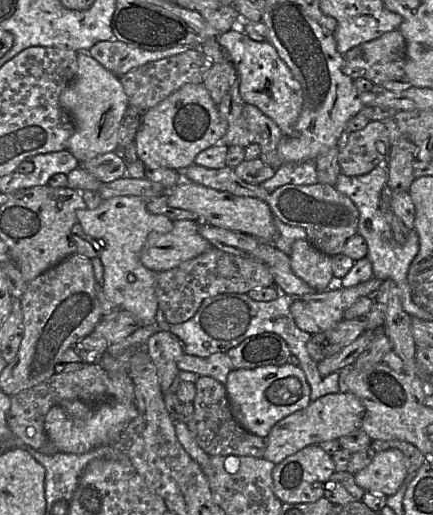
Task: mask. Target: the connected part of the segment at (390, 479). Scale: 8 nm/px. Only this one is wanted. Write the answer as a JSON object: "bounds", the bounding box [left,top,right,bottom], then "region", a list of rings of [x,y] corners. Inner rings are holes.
{"bounds":[354,448,408,497],"region":[[[393,448],[376,453],[372,462],[357,472],[354,479],[363,490],[389,497],[397,493],[408,473],[405,455]]]}

